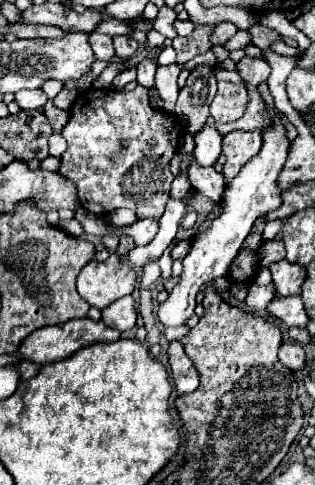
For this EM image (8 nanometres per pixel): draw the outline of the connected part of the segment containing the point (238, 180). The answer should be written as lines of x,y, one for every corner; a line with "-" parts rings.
267,108
267,114
269,114
271,122
263,130
261,150
227,184
227,188
219,200
219,216
211,222
207,232
193,238
191,250
183,260
183,274
179,278
179,284
171,290
169,298
165,302
161,302
157,308
157,318
163,326
181,326
193,316
195,296
201,290
201,286
211,282
213,278
225,276
229,272
231,262
239,254
243,240
251,232
255,220
261,214
267,214
269,210
277,210
277,206
281,206
281,194
277,194
277,174
281,172
281,166
287,160
291,142
287,140
287,130
281,122
281,112

